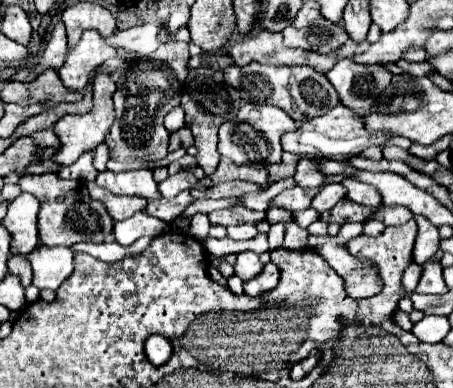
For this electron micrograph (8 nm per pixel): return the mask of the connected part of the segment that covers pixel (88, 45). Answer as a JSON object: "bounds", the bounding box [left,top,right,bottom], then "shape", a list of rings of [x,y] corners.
{"bounds":[58,30,116,90],"shape":[[[86,30],[80,42],[68,48],[68,56],[64,66],[58,70],[62,82],[70,90],[82,90],[90,74],[102,66],[108,58],[116,56],[116,48],[112,48],[96,30]]]}

